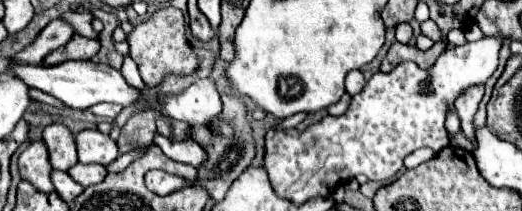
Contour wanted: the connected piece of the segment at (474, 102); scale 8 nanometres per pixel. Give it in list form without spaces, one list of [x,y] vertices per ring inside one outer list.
[[[483,85],[467,89],[467,91],[455,101],[455,111],[457,111],[459,119],[461,119],[461,131],[463,131],[463,135],[473,143],[473,149],[471,149],[471,151],[477,149],[473,117],[475,117],[475,113],[477,113],[477,105],[479,105],[481,97],[483,97]]]

